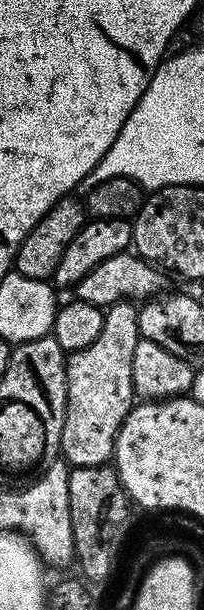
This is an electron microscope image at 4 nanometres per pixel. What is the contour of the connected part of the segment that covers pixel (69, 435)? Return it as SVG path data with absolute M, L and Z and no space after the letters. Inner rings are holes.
M116 301L104 310L103 331L99 331L99 339L91 343L91 347L83 347L83 351L68 354L65 363L67 379L67 403L61 421L61 453L70 466L95 467L106 464L113 456L113 448L117 445L117 432L127 419L129 410L135 404L133 380L131 379L131 358L135 355L135 343L142 340L137 322L138 306L133 301Z

